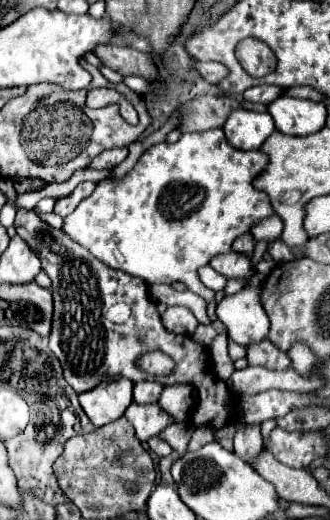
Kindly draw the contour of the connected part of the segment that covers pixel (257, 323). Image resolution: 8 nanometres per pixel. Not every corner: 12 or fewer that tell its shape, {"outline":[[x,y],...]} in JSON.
{"outline":[[265,275],[217,305],[239,345],[261,343],[269,319],[259,303]]}

